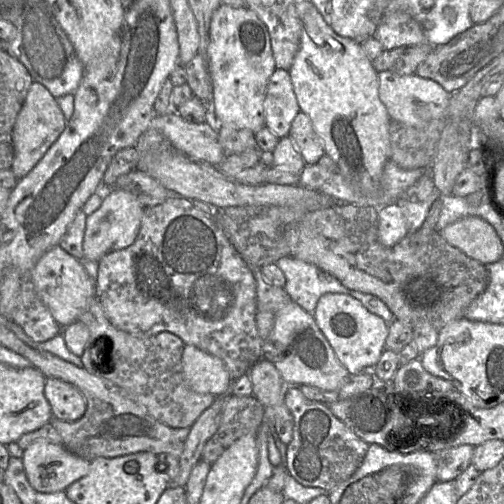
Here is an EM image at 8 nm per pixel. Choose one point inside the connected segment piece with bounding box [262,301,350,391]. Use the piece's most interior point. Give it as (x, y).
(296, 346)

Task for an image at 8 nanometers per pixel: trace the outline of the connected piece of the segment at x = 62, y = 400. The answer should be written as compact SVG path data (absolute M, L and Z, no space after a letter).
M47 378L44 394L51 406L53 418L76 421L86 411L86 401L83 394L77 387L61 379Z

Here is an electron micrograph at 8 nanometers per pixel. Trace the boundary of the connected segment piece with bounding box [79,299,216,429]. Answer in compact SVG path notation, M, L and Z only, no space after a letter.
M97 299L91 301L79 320L87 325L90 332L84 353L81 356L82 367L91 374L109 380L126 390L159 422L172 429L190 428L214 402L216 396L197 393L185 381L182 370L182 355L185 344L178 336L170 332L160 332L150 337L139 338L119 330L108 320Z

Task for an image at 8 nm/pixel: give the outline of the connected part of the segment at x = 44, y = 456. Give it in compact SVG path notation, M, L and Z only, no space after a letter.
M44 439L23 450L22 462L30 485L42 493L65 491L90 470L90 461Z

